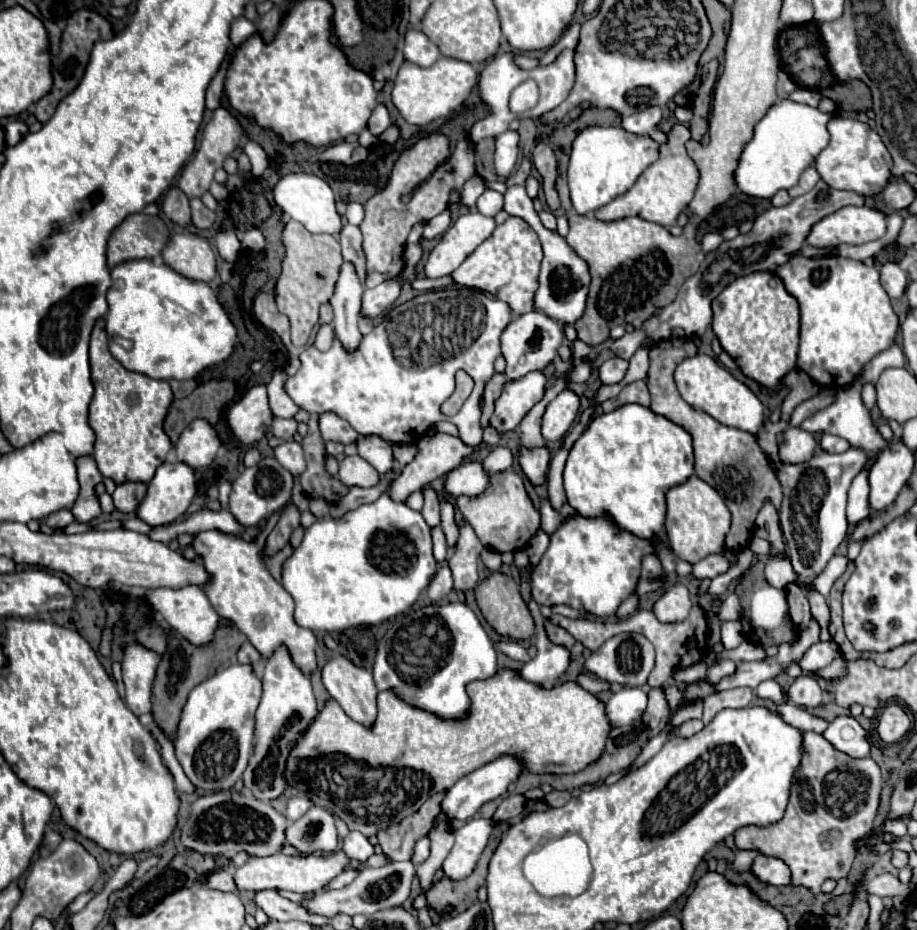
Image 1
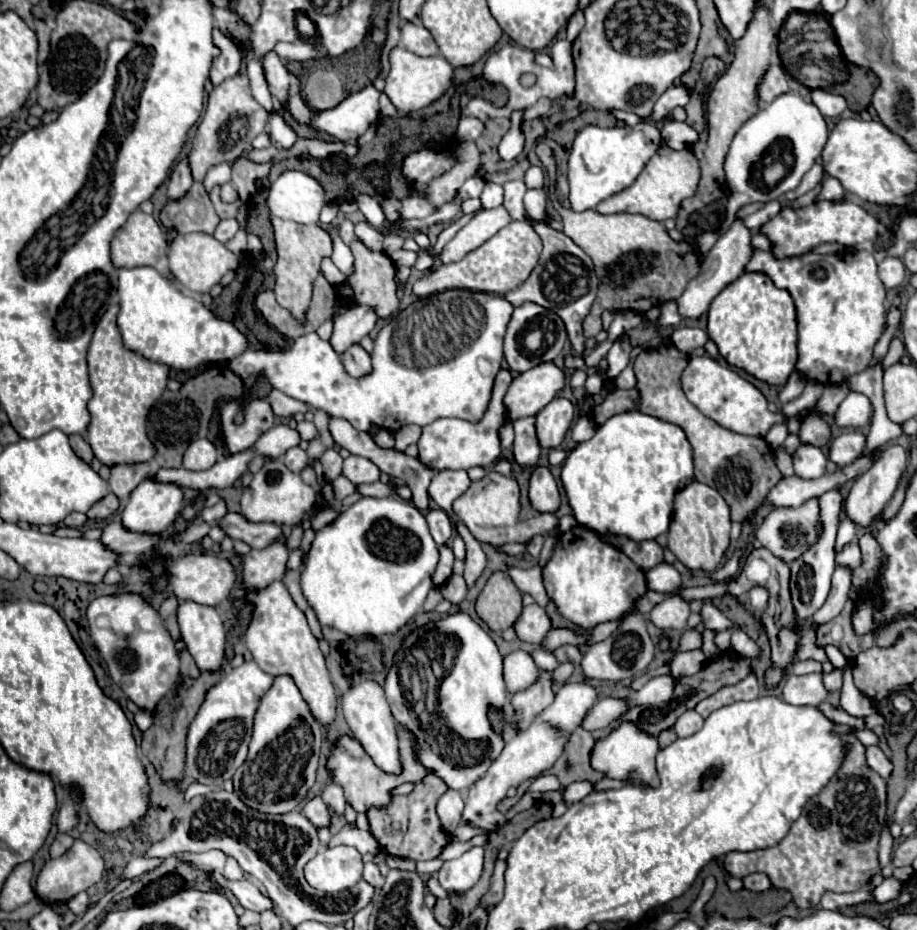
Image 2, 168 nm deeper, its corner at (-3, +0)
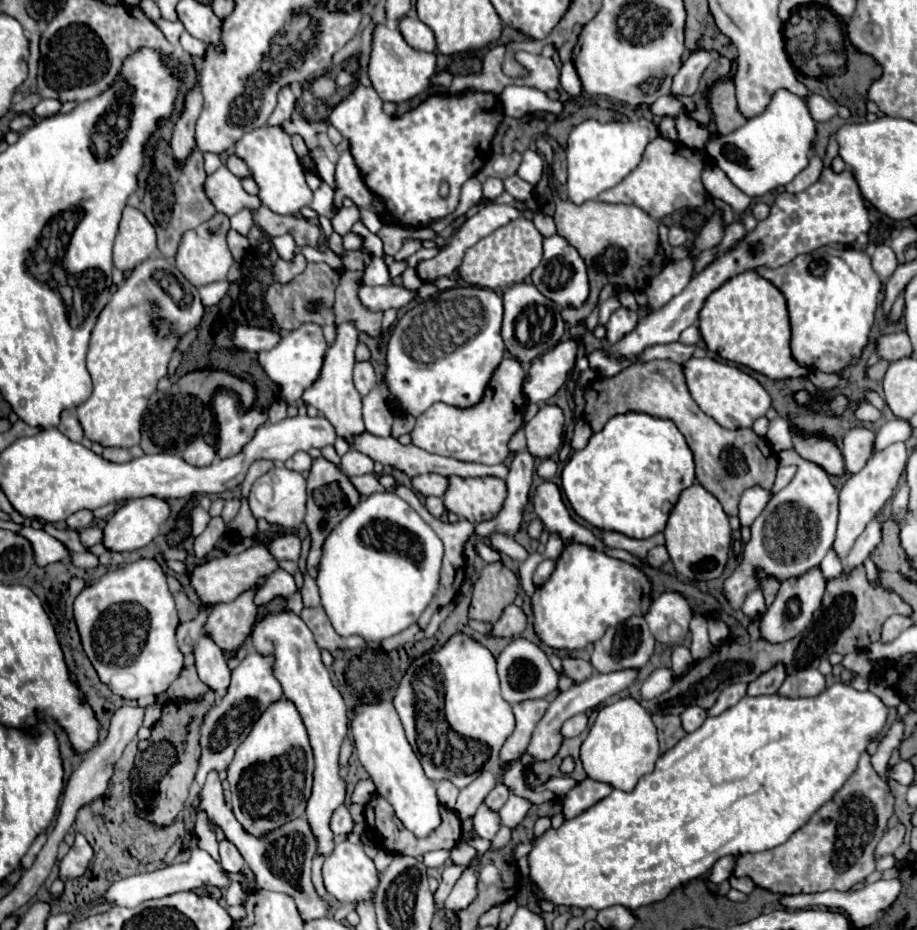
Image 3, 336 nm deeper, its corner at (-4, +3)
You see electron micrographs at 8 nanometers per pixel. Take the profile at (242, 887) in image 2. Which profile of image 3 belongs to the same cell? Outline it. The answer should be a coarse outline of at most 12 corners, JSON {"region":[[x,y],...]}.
{"region":[[200,847],[188,863],[114,881],[110,905],[136,907],[230,879]]}

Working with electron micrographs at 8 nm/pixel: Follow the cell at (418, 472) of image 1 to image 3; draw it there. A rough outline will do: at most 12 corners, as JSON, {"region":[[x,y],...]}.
{"region":[[502,359],[472,407],[434,403],[412,445],[504,463],[528,399],[518,359]]}

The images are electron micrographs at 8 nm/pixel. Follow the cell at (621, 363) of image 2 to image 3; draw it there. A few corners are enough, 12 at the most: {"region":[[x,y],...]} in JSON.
{"region":[[618,307],[606,323],[608,343],[638,323],[638,313]]}

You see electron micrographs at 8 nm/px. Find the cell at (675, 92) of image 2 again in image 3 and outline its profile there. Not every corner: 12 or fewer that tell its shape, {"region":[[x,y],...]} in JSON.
{"region":[[706,49],[688,55],[676,73],[672,93],[694,95],[712,55]]}

